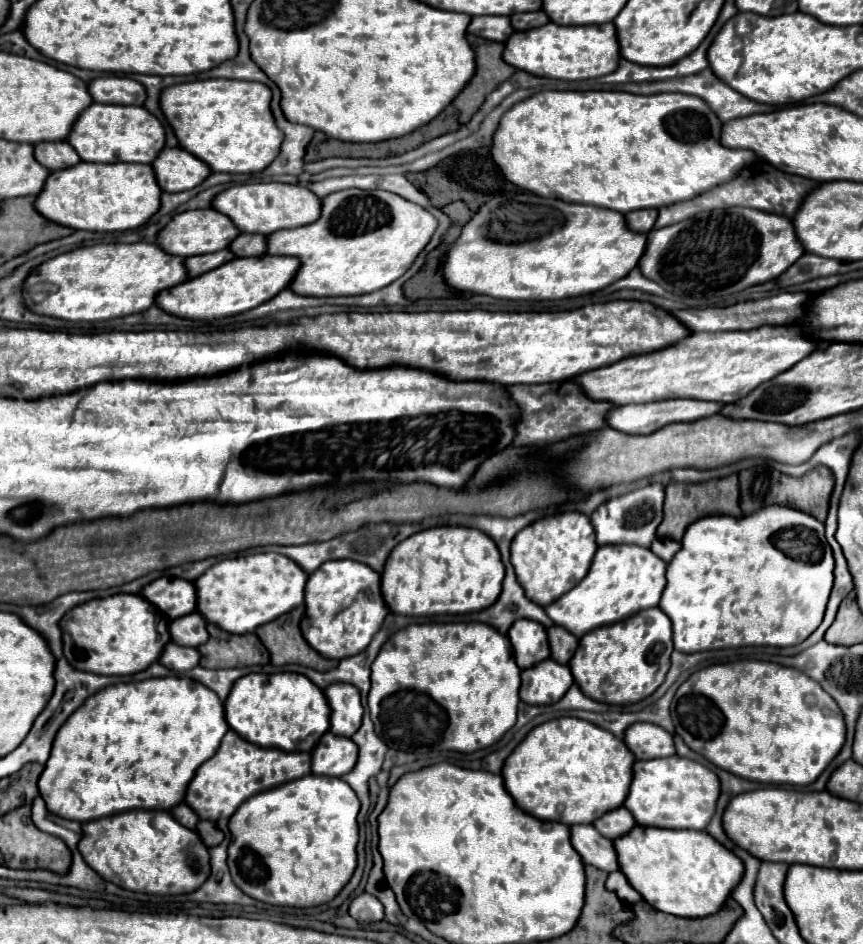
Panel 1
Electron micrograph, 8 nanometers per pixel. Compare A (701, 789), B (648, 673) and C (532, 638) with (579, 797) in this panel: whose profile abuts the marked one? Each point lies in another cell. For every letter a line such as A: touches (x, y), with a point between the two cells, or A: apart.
A: touches (629, 783)
B: apart
C: apart

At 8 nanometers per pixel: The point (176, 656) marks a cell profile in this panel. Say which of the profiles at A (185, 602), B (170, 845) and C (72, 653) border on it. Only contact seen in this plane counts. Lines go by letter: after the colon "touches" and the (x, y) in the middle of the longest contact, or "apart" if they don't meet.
A: apart
B: apart
C: touches (162, 650)

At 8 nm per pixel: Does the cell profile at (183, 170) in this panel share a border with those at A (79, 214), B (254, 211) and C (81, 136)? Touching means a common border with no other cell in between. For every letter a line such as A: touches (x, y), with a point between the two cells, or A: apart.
A: touches (155, 179)
B: apart
C: touches (157, 154)

